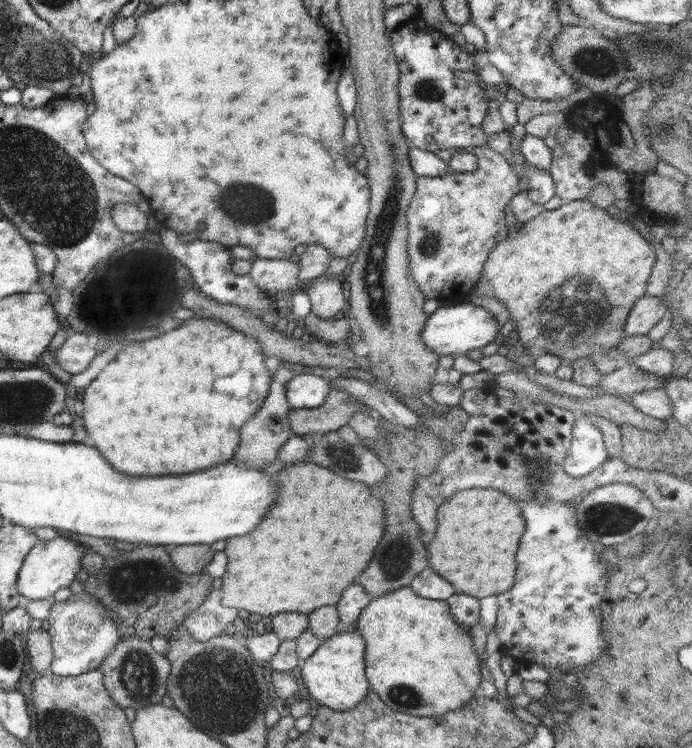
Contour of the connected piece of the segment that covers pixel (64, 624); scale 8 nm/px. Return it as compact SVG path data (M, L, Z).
M71 594L66 600L54 601L49 608L47 622L49 629L46 631L50 637L50 646L52 647L52 660L47 672L57 676L77 676L85 672L96 670L103 661L103 658L117 645L122 638L120 631L115 629L104 611L102 604L89 594Z

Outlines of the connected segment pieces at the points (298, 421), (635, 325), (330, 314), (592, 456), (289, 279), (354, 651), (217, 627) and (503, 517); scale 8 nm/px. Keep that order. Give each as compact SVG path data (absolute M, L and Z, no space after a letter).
M333 388L316 409L290 409L287 423L291 434L311 437L337 431L352 414L366 409L367 405L358 404L347 392Z
M644 295L630 308L623 327L624 335L645 336L664 314L667 314L665 304L658 297Z
M328 274L309 282L306 293L311 314L323 319L339 317L339 310L345 304L341 285L335 277Z
M577 414L572 424L572 440L563 461L563 470L569 476L579 478L583 474L589 474L607 460L600 433L586 414Z
M256 258L252 261L248 276L257 289L272 295L295 287L298 272L298 264L288 259Z
M355 632L335 634L309 656L300 661L301 680L307 692L321 706L334 711L345 711L357 705L369 692L364 674L364 641Z
M220 589L212 590L206 599L192 613L189 613L179 626L186 628L187 633L198 642L204 642L225 633L231 627L233 619L237 616L237 608L226 607L221 605Z
M465 489L457 491L445 499L439 506L443 518L437 518L435 538L427 544L429 564L431 568L455 586L455 594L469 594L473 598L496 596L509 590L515 574L515 552L519 544L519 536L523 534L523 518L517 510L517 504L507 498L505 493L493 489Z

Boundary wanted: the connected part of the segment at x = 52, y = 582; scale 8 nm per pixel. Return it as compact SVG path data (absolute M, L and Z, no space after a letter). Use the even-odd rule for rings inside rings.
M57 535L53 539L38 540L25 555L24 562L17 572L15 585L19 596L29 601L43 600L52 597L59 588L68 587L81 568L81 556L83 556L83 547L81 545L77 547L77 544L69 538Z

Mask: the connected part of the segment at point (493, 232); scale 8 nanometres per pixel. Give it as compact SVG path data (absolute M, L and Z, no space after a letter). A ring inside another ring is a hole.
M487 146L475 147L474 156L476 157L477 169L473 170L473 173L455 173L449 171L443 175L439 174L437 177L416 178L416 188L413 193L413 198L405 214L405 221L407 223L407 243L405 243L405 246L407 246L407 256L409 256L411 279L416 283L419 293L426 299L435 298L443 303L456 303L465 299L466 295L470 293L469 291L471 291L479 281L483 264L485 264L487 254L489 254L491 248L493 248L497 242L505 240L512 231L505 226L503 212L509 199L515 196L515 194L519 194L519 190L517 190L517 182L519 182L519 179L515 176L514 170L511 169L511 161L506 158L505 155L499 155L491 149L488 149Z

